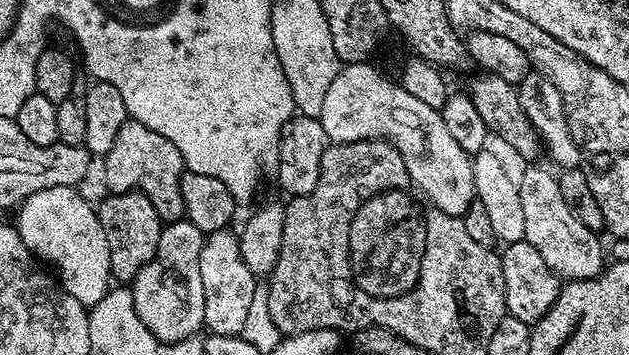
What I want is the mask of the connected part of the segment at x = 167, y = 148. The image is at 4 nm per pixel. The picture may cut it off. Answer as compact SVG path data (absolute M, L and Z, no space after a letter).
M127 119L126 124L120 126L120 134L116 134L116 142L112 142L112 150L106 152L104 163L102 176L111 193L143 192L148 202L156 206L156 214L160 214L163 222L183 219L180 198L180 178L184 171L182 155L164 134L156 134L156 130L148 130L148 126Z

